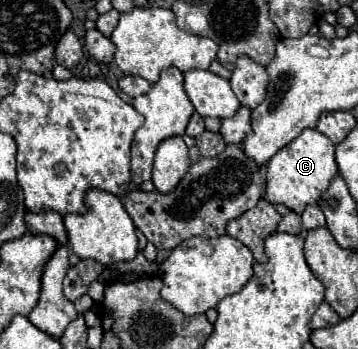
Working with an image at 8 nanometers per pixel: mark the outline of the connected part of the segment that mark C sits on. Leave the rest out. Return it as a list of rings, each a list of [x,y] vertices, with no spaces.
[[[304,129],[294,141],[282,147],[266,165],[266,199],[270,203],[282,203],[288,209],[302,213],[306,205],[316,203],[320,195],[328,189],[332,177],[338,173],[338,165],[334,159],[336,145],[316,129]]]

